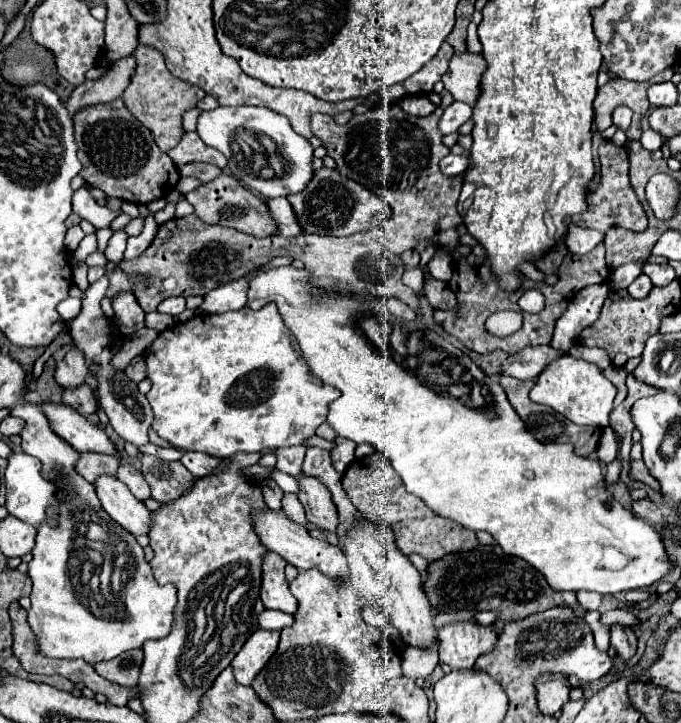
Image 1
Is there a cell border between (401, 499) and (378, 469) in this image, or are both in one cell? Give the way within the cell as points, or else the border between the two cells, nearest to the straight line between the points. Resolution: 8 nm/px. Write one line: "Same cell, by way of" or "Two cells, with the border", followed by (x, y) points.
Same cell, by way of (383, 488)

